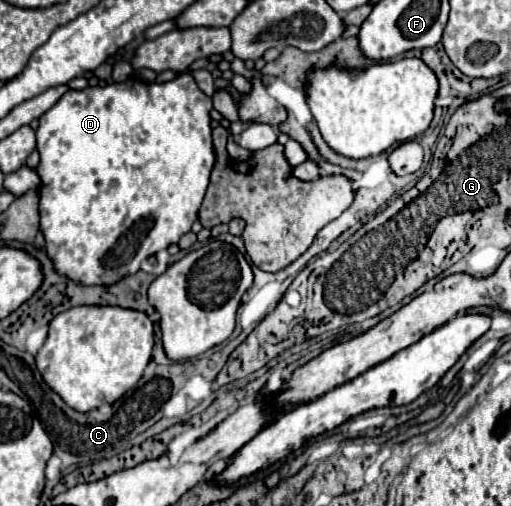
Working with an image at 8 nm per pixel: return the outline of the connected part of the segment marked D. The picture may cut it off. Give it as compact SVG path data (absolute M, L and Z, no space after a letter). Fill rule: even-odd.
M179 74L169 82L143 82L137 78L125 82L113 82L107 86L87 86L83 90L69 90L61 96L61 100L47 110L39 118L37 128L37 150L41 154L41 162L37 166L37 174L41 178L39 194L39 214L41 214L41 230L47 244L47 254L53 258L55 268L67 278L79 284L101 284L109 286L121 280L123 276L135 274L141 268L141 262L151 254L167 248L169 244L177 244L183 234L191 230L191 224L197 220L203 196L209 186L209 176L215 164L215 148L213 148L213 130L211 130L211 98L199 90L191 74Z

